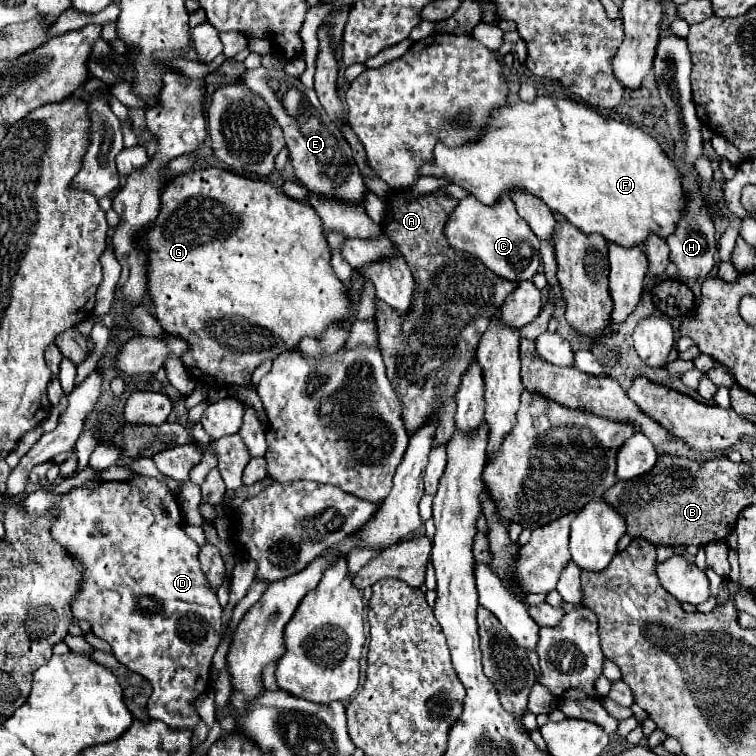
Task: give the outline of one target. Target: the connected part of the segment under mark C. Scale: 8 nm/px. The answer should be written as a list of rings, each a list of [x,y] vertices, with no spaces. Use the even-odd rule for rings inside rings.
[[[473,195],[461,199],[447,219],[445,237],[451,247],[473,253],[503,279],[531,279],[539,267],[539,239],[535,239],[535,233],[527,227],[527,221],[517,215],[509,195],[503,195],[495,205],[497,207],[487,207],[479,203]]]

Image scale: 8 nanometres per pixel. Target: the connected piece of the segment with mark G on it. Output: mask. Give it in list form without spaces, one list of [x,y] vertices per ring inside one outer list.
[[[209,167],[209,169],[191,169],[187,173],[181,173],[177,177],[171,177],[163,191],[161,191],[161,209],[155,219],[155,223],[139,237],[139,243],[143,247],[149,247],[149,269],[147,269],[147,291],[155,307],[155,317],[159,325],[183,339],[189,349],[183,353],[183,365],[185,369],[199,381],[199,383],[211,383],[211,385],[241,385],[245,383],[247,375],[253,373],[253,369],[265,361],[265,359],[275,359],[281,351],[295,349],[297,343],[303,337],[319,337],[323,329],[329,323],[339,323],[339,319],[347,319],[351,313],[351,305],[347,303],[347,287],[337,279],[331,267],[331,253],[329,245],[321,227],[321,219],[315,213],[315,209],[309,203],[295,201],[287,197],[283,191],[277,191],[271,183],[259,181],[259,179],[247,179],[233,175],[231,171]]]

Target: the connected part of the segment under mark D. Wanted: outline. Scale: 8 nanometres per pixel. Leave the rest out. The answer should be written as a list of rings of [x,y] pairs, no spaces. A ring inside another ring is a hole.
[[[137,475],[131,483],[105,481],[93,491],[85,487],[75,487],[63,495],[53,495],[45,489],[33,491],[23,499],[23,507],[31,519],[49,517],[53,521],[53,539],[85,565],[83,585],[73,601],[75,621],[87,619],[93,635],[111,645],[115,659],[153,685],[147,707],[153,719],[167,723],[171,729],[193,731],[199,723],[195,701],[209,688],[211,659],[219,645],[223,611],[199,567],[199,545],[183,531],[177,495],[173,495],[163,481]],[[53,505],[61,507],[59,513],[45,515]]]

